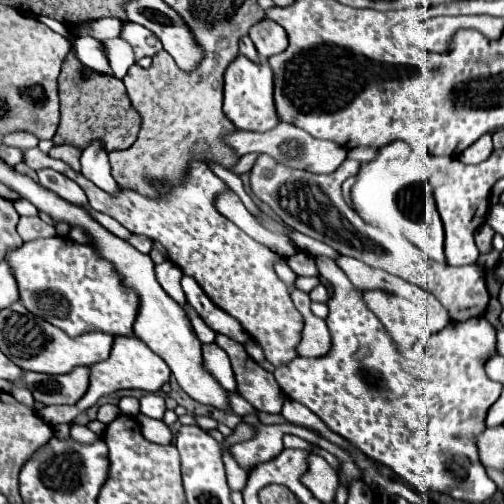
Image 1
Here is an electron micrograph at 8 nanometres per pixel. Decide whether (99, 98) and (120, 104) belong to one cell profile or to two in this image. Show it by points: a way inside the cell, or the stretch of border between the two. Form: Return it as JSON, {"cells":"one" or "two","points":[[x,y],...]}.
{"cells":"one","points":[[109,99]]}

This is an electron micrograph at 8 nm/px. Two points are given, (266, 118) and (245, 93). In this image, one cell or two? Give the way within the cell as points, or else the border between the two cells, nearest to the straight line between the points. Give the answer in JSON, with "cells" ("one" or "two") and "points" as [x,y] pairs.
{"cells":"one","points":[[260,103]]}

